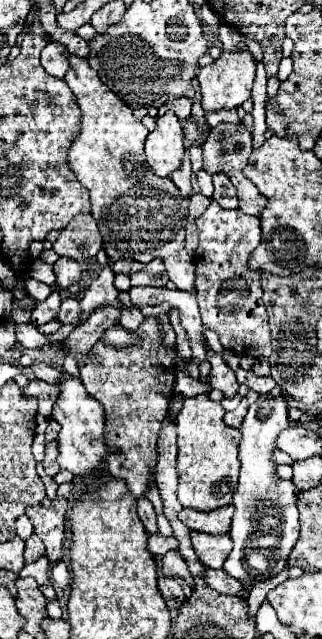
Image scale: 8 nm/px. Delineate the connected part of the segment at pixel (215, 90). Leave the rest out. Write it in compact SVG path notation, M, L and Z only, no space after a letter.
M239 47L237 51L223 51L213 65L201 67L197 81L201 87L201 107L205 111L217 109L237 109L243 101L251 97L251 85L255 79L255 61L247 47Z

